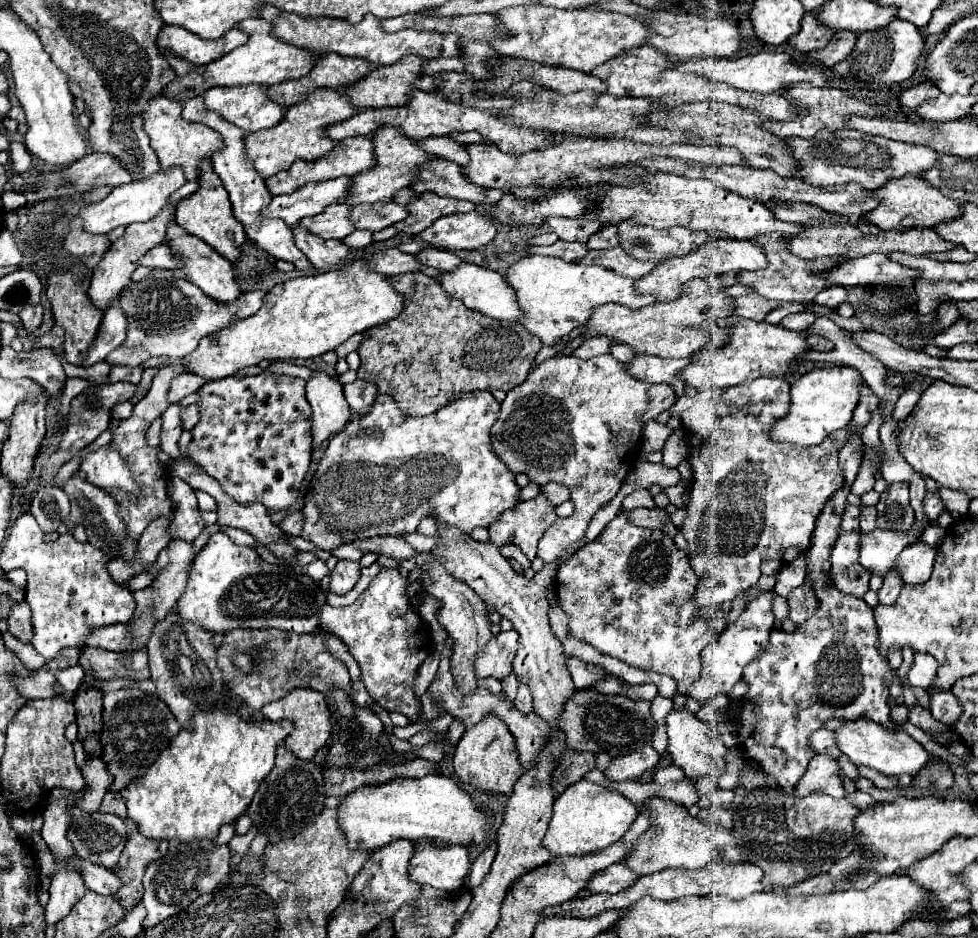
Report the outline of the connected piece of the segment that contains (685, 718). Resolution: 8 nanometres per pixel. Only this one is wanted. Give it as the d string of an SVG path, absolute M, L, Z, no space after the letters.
M672 709L668 713L666 731L668 731L668 753L672 757L672 763L682 767L688 779L698 781L702 777L720 777L722 773L726 773L728 749L712 725L700 721L686 709Z

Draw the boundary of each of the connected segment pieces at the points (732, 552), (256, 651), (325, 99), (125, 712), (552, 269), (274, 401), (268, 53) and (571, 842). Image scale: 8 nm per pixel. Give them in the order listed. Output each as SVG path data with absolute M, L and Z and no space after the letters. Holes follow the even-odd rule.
M762 377L758 381L746 381L738 387L728 387L724 389L724 393L720 395L720 409L718 409L718 399L716 401L710 401L706 411L704 413L698 413L698 415L688 415L682 419L682 423L690 423L690 467L694 471L694 481L692 481L692 493L688 497L688 505L686 505L686 519L684 523L680 525L680 533L684 535L684 539L688 541L688 561L694 569L694 573L698 575L698 585L696 585L696 595L694 595L694 601L696 601L696 607L708 615L716 609L722 607L724 601L732 601L738 593L754 587L760 579L760 563L762 559L778 559L782 563L790 563L794 561L800 553L804 553L808 547L810 547L810 537L812 537L812 531L816 527L816 519L818 515L822 513L826 501L842 487L842 473L838 469L838 449L834 447L834 441L828 437L822 445L814 445L810 449L802 449L798 445L790 445L790 443L776 443L772 441L770 437L770 427L774 421L778 421L780 417L784 417L788 413L788 407L790 407L790 383L780 379L780 377Z
M234 629L224 635L222 645L218 647L218 667L230 685L230 691L252 711L260 711L266 703L280 699L294 687L310 687L328 697L330 689L344 689L350 693L350 675L348 667L334 659L326 647L324 637L328 631L318 629L318 633L304 633L298 635L294 631L280 631L280 629ZM232 651L248 651L260 659L262 663L256 665L254 673L248 677L240 675L232 665Z
M314 89L314 93L310 93L310 101L302 101L302 105L292 105L290 109L286 109L282 121L276 127L262 129L256 133L246 133L246 153L250 153L250 161L254 161L254 169L258 169L262 177L270 177L278 171L288 169L296 159L312 161L332 151L336 143L322 135L324 127L336 121L344 121L358 111L350 103L350 99L344 97L342 91L344 89Z
M120 689L104 693L104 729L102 729L102 759L114 775L112 791L122 791L130 781L142 775L162 753L170 739L180 731L180 725L166 703L158 697L138 691Z
M524 257L508 269L506 281L510 281L512 289L516 291L516 301L522 309L522 325L530 333L538 335L544 347L584 325L596 305L618 303L628 309L638 309L656 301L652 295L636 295L632 287L634 279L622 277L600 265L578 265L556 257Z
M262 371L248 377L230 375L226 379L206 381L198 389L198 407L200 421L192 429L188 457L194 457L240 505L262 503L268 511L276 513L290 509L300 495L312 455L312 409L304 395L304 379Z
M250 17L246 21L240 21L238 25L240 31L244 31L248 35L248 41L240 47L236 47L232 53L226 53L224 57L220 57L218 61L212 61L210 65L202 65L202 69L206 69L206 73L210 73L210 77L194 77L194 69L190 75L186 77L176 77L174 83L166 85L166 89L170 89L170 99L172 101L184 101L184 97L196 97L202 95L206 89L210 87L230 87L230 85L246 85L246 83L258 83L258 85L274 85L274 83L282 83L286 79L294 79L294 77L302 77L306 75L312 67L314 67L314 59L318 53L308 51L308 49L300 49L294 47L290 43L284 43L280 39L276 39L270 31L272 25L264 19L256 19Z
M582 779L556 797L554 813L548 825L548 833L544 837L544 847L554 857L582 857L586 853L602 851L604 847L610 847L614 841L620 841L636 817L638 807L624 795Z

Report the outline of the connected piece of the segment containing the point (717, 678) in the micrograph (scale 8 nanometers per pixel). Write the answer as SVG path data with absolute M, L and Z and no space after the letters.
M766 591L758 599L750 601L748 607L746 607L746 611L736 619L736 623L730 623L724 629L724 633L702 651L702 675L690 687L688 697L696 699L696 701L700 701L704 705L706 701L714 699L718 693L724 693L724 695L730 693L730 689L740 681L744 667L760 651L764 651L766 645L768 645L768 635L770 635L770 631L774 627L772 597L774 597L774 591Z

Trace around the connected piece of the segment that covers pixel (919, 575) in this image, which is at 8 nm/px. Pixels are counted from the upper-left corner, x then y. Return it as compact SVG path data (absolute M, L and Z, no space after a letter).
M922 541L912 543L898 555L898 561L894 563L894 571L900 573L900 577L906 585L918 585L918 583L930 579L930 573L934 567L934 557L936 557L934 547L930 547Z

